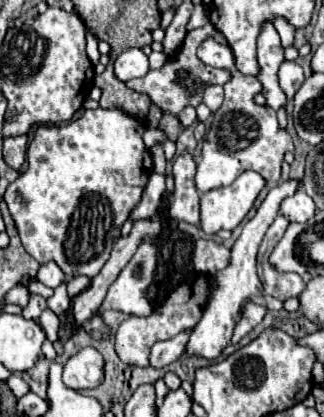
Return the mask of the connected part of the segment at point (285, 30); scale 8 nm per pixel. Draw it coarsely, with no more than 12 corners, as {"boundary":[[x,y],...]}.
{"boundary":[[277,18],[275,30],[279,32],[283,48],[293,44],[295,28],[283,18]]}

